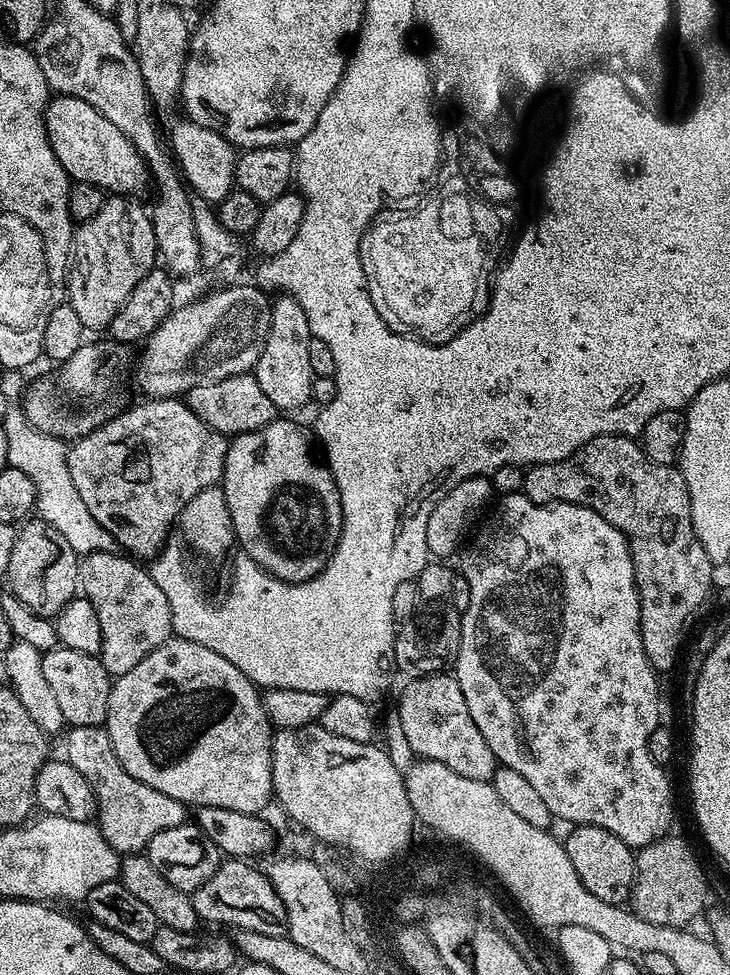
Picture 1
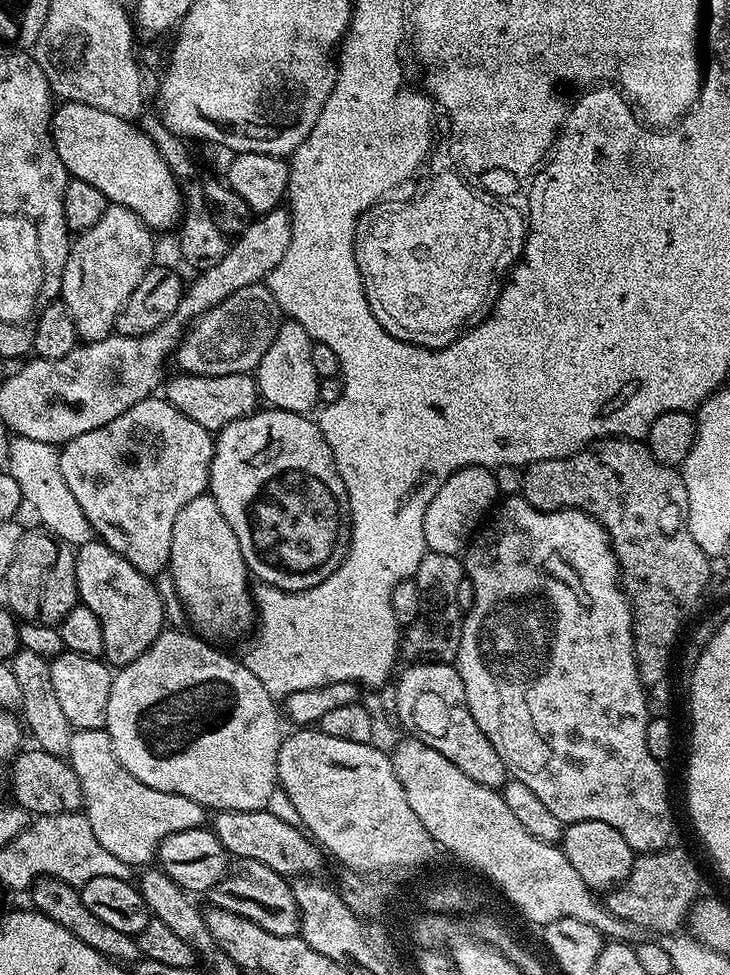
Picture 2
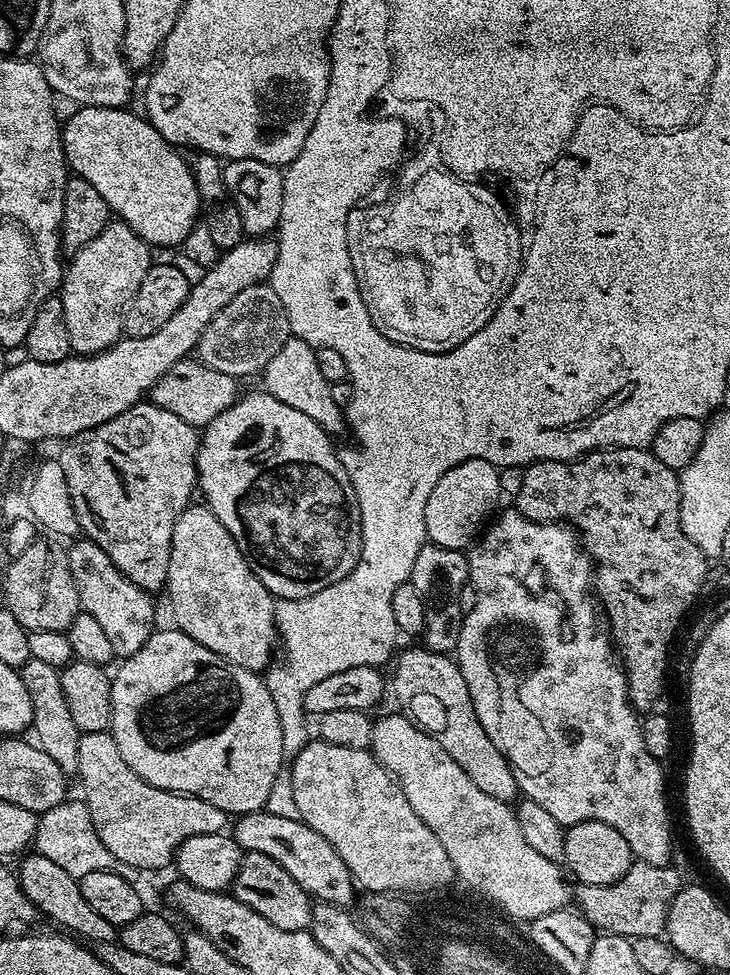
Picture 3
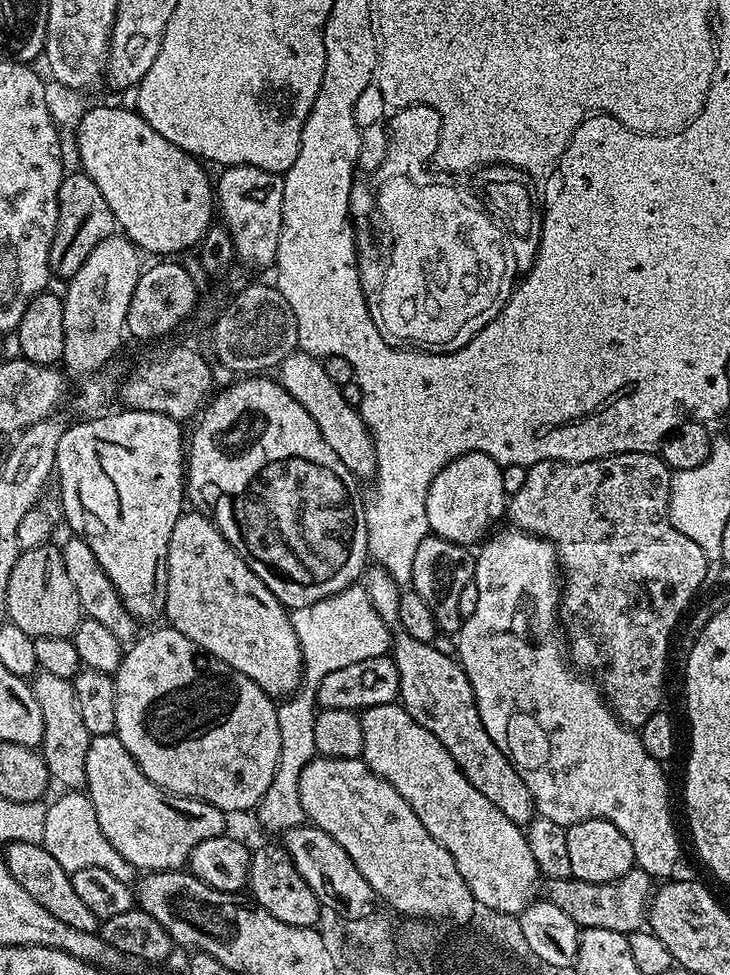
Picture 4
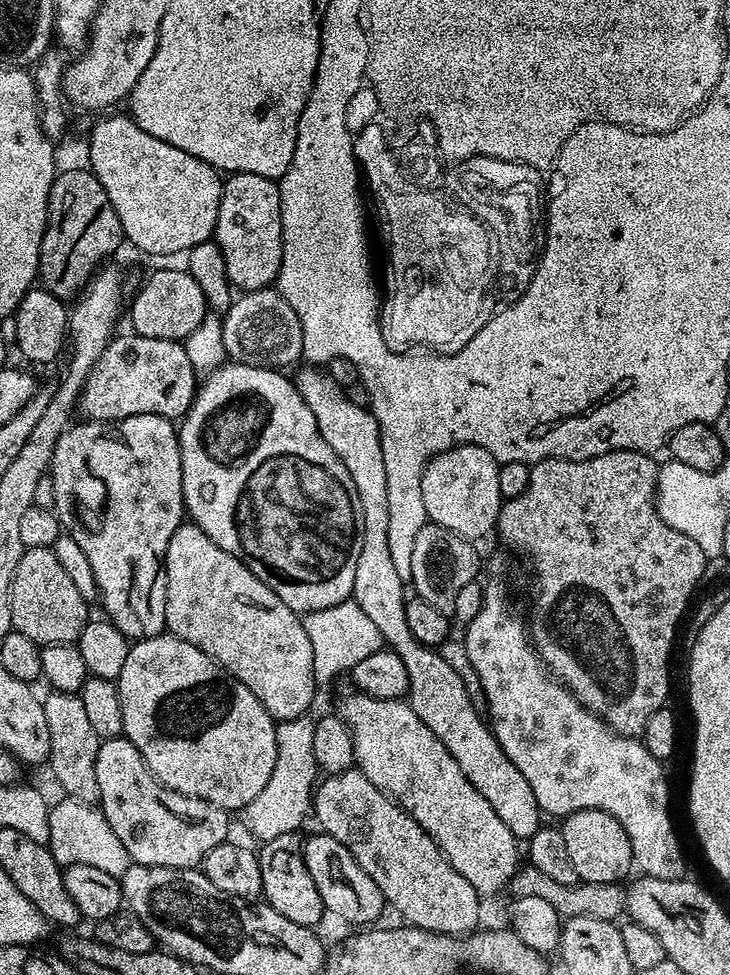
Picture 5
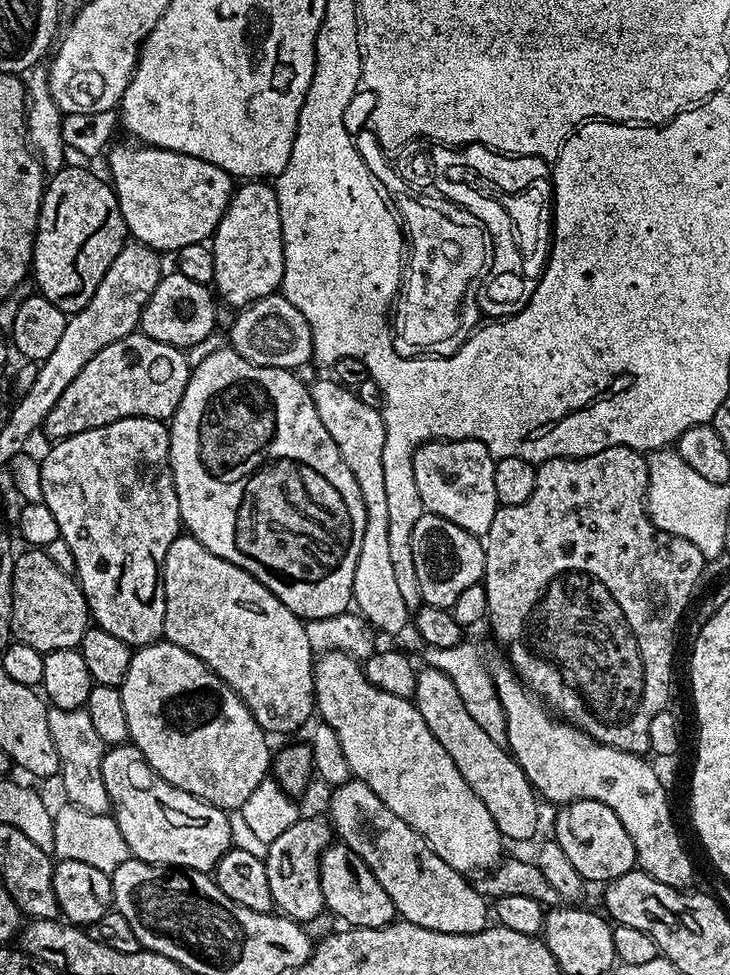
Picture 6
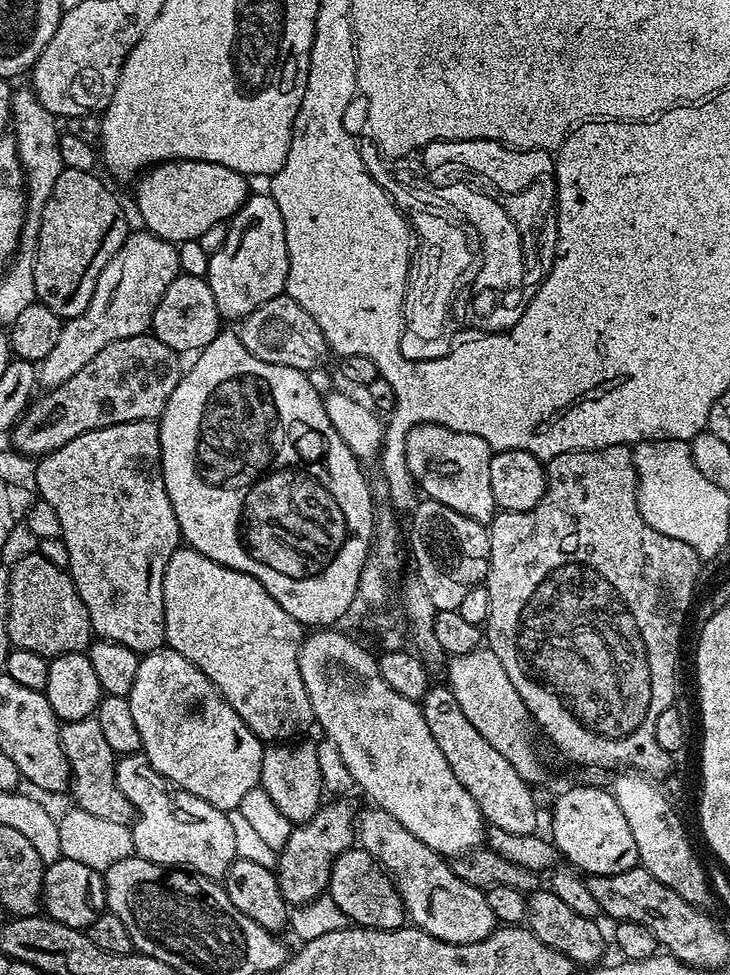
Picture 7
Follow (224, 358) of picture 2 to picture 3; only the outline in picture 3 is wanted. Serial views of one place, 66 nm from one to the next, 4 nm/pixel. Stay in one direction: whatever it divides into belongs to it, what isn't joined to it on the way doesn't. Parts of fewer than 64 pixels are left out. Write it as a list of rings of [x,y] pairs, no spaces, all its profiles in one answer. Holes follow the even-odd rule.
[[[271,283],[255,284],[246,286],[242,294],[230,298],[230,302],[226,302],[226,306],[218,310],[218,314],[202,334],[198,345],[198,358],[206,366],[214,370],[222,370],[222,374],[243,378],[243,376],[252,376],[255,372],[256,375],[263,373],[270,358],[274,358],[274,354],[278,354],[278,350],[282,350],[282,346],[286,346],[286,342],[291,339],[293,335],[290,330],[290,318],[286,318],[286,306],[282,306],[282,298],[274,294]]]

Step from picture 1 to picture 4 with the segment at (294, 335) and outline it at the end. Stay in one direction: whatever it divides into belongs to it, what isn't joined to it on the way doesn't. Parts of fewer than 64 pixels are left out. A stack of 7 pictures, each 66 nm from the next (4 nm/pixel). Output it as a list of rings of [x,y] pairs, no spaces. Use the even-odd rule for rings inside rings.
[[[295,351],[290,353],[278,369],[278,383],[287,390],[290,398],[298,402],[314,418],[324,440],[338,454],[338,458],[352,472],[353,477],[371,477],[376,471],[376,443],[372,434],[364,424],[359,411],[352,408],[342,398],[340,388],[326,375],[323,363],[309,352]]]

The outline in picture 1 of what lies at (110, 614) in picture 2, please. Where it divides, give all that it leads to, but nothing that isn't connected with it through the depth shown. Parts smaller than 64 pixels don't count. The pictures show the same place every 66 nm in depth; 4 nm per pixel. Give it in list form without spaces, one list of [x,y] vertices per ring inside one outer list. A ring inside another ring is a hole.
[[[116,550],[95,552],[80,561],[79,591],[98,614],[102,625],[99,658],[113,678],[134,670],[146,654],[158,650],[173,635],[170,602],[166,602],[166,594],[154,582],[151,571],[140,564],[131,555]]]

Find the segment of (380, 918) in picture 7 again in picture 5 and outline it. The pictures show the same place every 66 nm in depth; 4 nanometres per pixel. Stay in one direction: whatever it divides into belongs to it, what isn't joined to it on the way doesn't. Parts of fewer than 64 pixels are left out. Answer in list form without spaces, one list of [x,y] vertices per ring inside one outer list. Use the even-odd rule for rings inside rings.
[[[317,834],[303,841],[304,862],[310,876],[321,895],[325,909],[336,915],[338,919],[356,926],[372,926],[386,909],[386,901],[382,890],[378,890],[378,882],[358,866],[358,862],[350,854],[350,850],[342,842],[332,836]]]

